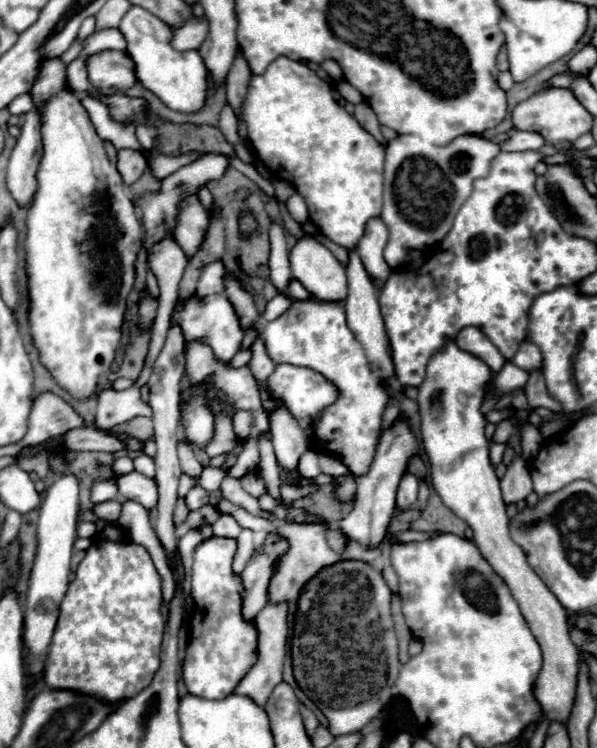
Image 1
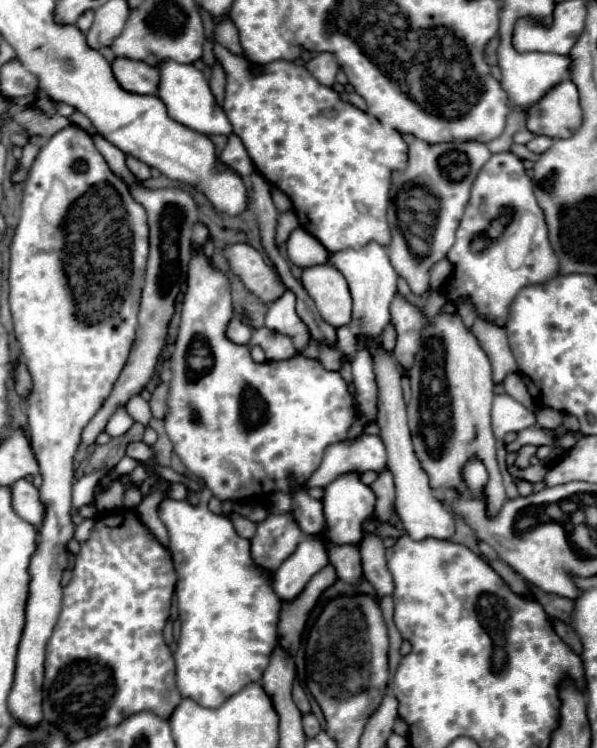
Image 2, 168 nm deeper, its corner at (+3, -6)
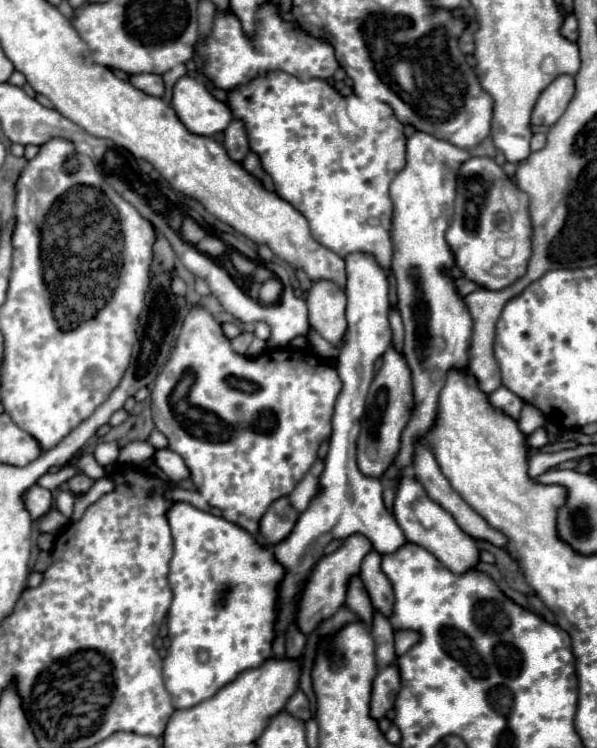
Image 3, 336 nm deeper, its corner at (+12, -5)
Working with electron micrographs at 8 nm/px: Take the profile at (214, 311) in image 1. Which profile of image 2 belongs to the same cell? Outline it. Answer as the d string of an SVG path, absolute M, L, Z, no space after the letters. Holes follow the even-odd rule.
M231 318L229 326L227 326L227 338L233 342L233 344L239 344L239 346L247 346L249 340L251 340L251 332L253 328L243 324L241 320L237 318Z

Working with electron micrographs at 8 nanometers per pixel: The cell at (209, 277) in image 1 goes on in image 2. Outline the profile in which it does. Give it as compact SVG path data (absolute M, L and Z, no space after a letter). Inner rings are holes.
M203 248L191 250L187 290L181 306L181 324L173 352L173 378L167 402L169 414L163 420L175 454L191 474L205 480L207 488L219 500L249 500L277 490L289 492L289 474L293 474L299 484L305 484L319 468L325 448L345 440L353 424L353 398L349 396L341 374L329 372L317 360L305 356L257 364L251 360L247 346L233 344L225 336L225 328L233 318L231 284L205 256Z

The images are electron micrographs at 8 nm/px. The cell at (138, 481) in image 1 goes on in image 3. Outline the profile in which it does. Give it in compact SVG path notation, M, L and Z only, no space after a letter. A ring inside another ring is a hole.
M174 503L174 507L168 511L168 521L174 539L168 581L174 599L168 611L170 647L164 659L164 685L172 695L174 709L190 709L214 697L242 671L260 667L264 659L272 657L272 641L276 637L276 603L286 573L272 555L272 547L260 545L248 531L226 521L224 517L200 511L190 503ZM200 651L208 653L204 663L198 657Z

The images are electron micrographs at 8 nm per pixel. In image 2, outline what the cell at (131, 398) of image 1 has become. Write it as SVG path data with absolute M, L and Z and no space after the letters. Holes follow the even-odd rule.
M121 406L113 412L113 416L109 418L107 426L105 426L105 432L113 438L113 436L123 436L129 428L133 426L133 418L127 414L127 410Z

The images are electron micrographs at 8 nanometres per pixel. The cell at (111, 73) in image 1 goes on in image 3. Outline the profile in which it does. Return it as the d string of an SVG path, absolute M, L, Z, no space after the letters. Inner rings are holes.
M134 75L134 77L130 77L130 83L136 89L140 89L148 95L154 95L154 97L164 95L164 89L166 89L160 75Z

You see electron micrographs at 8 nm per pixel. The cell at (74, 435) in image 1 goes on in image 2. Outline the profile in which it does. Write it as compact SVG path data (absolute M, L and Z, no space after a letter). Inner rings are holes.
M131 442L127 448L125 448L125 456L137 460L137 462L145 462L149 456L151 456L151 448L145 444L145 442Z

